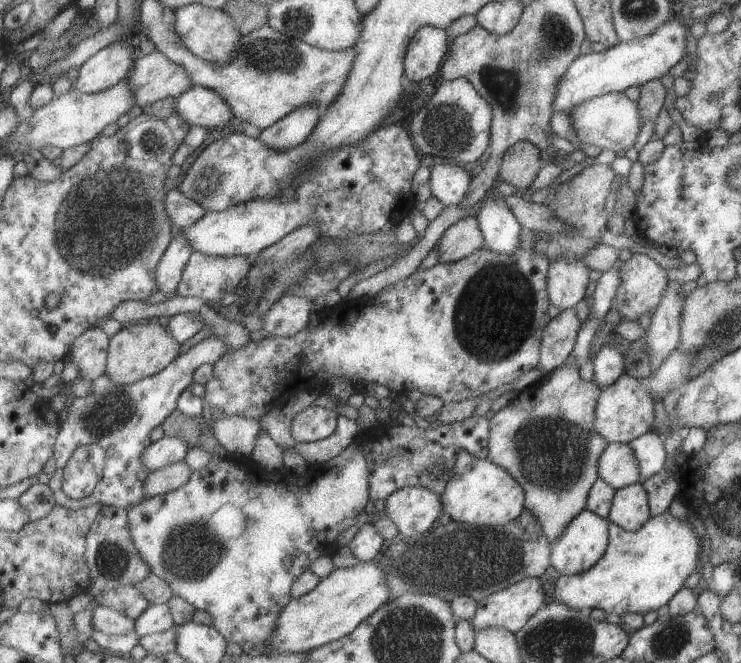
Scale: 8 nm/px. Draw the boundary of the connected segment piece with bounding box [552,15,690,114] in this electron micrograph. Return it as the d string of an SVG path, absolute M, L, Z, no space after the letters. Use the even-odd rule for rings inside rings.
M673 15L644 37L632 41L620 41L602 52L596 53L591 50L588 54L579 55L571 62L557 83L552 114L557 111L567 114L571 107L582 100L605 93L623 93L626 88L639 87L643 82L667 75L669 68L675 66L686 54L685 38L689 32L689 23Z

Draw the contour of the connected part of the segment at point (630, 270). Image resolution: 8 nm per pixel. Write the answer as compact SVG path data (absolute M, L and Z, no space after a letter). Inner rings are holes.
M632 254L627 261L617 260L620 283L612 305L621 319L635 320L658 305L665 285L666 270L647 255Z

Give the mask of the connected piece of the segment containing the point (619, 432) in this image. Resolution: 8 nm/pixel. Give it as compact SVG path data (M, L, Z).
M679 346L674 348L660 363L659 367L651 371L645 378L634 378L623 372L619 378L610 385L601 388L595 407L595 420L593 430L599 433L608 443L628 443L630 440L652 430L653 402L663 400L671 390L680 389L688 378L688 370L697 359L695 351L685 352Z

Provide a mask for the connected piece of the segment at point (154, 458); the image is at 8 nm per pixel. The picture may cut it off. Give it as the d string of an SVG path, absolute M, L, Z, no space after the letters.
M164 436L162 439L151 443L142 452L145 468L152 473L157 469L184 461L189 448L183 439L184 437Z

